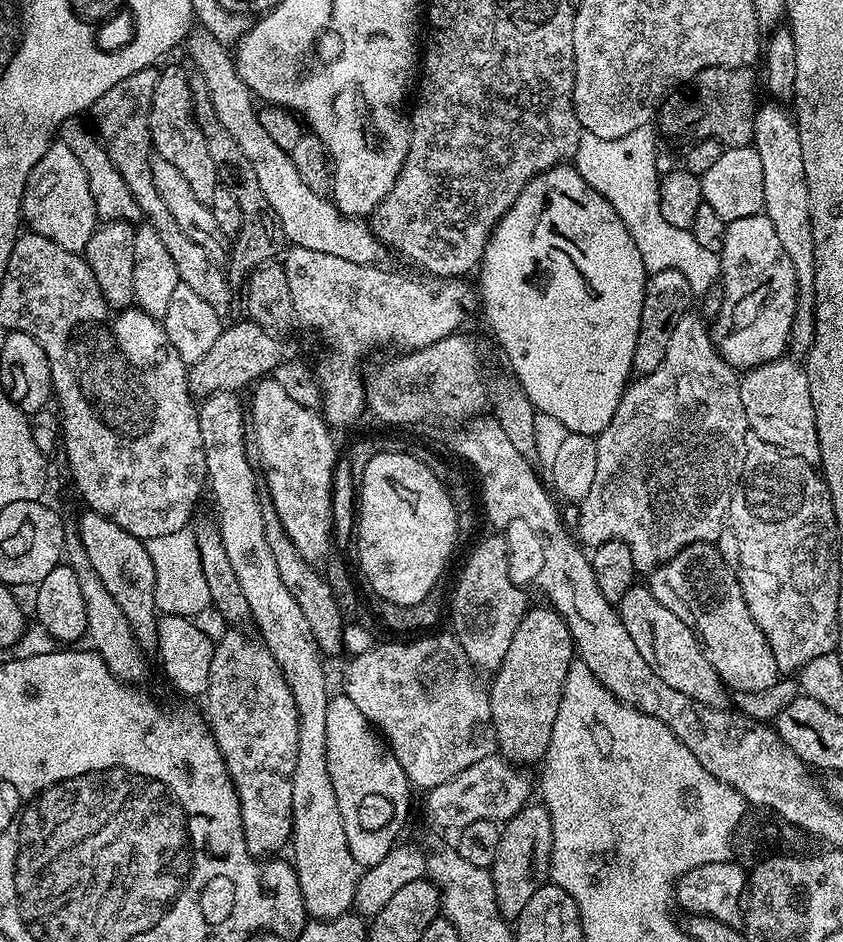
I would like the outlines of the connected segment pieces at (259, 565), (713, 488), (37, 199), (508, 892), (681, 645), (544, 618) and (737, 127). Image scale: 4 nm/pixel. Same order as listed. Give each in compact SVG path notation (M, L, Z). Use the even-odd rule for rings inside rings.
M215 392L199 401L200 429L204 439L204 453L208 467L207 487L212 488L212 500L216 503L215 519L220 526L222 546L226 546L226 558L230 558L230 566L234 566L234 574L242 585L242 595L246 597L246 606L250 606L250 617L260 627L259 637L265 647L272 652L278 662L290 690L294 694L294 706L298 710L298 762L294 762L294 778L292 779L292 848L291 863L296 870L296 881L300 883L305 913L313 920L333 920L346 914L354 905L356 882L358 879L358 857L348 849L346 826L342 814L338 810L336 788L330 778L330 766L326 762L326 710L330 699L328 680L324 677L324 664L318 642L314 633L302 614L293 594L282 582L278 574L277 563L270 554L269 543L266 542L264 529L265 505L260 505L260 496L256 493L258 474L252 470L248 461L248 448L244 445L246 434L246 408L240 405L236 392Z
M695 314L683 316L674 326L666 358L658 370L636 376L624 389L624 397L610 418L610 426L595 437L598 463L590 494L579 501L580 517L575 535L581 545L595 550L600 544L621 540L630 546L637 573L650 574L657 564L665 564L687 544L712 544L724 533L724 521L736 484L746 462L746 438L749 434L746 410L742 410L740 376L712 345L706 324Z
M59 142L49 143L48 153L40 159L38 166L34 166L28 185L24 187L20 215L27 231L36 232L42 238L50 238L50 242L58 242L62 250L83 253L86 242L90 242L90 238L96 233L98 217L94 198L90 195L90 184L86 182L86 170L82 170L82 162L74 158L70 146Z
M529 803L500 830L498 858L494 858L490 869L494 882L495 911L501 912L505 920L515 922L526 902L534 898L534 890L538 890L549 879L551 861L552 819L543 803Z
M634 586L622 594L618 605L620 621L626 626L626 634L630 634L634 646L638 646L638 654L646 658L646 666L666 682L666 686L674 686L678 694L686 694L686 698L694 698L700 704L716 706L721 703L726 686L720 681L720 676L706 662L706 654L701 648L696 634L674 614L674 610L666 610L658 598L647 586Z
M532 606L524 613L514 638L510 638L506 658L491 677L488 694L499 755L517 766L539 765L547 756L558 702L574 659L574 641L566 622L555 608L543 607Z
M751 67L704 68L683 88L678 88L664 97L658 109L659 131L676 140L686 140L685 142L716 139L724 148L751 145L758 107L758 80L757 77L756 80L752 77L752 71Z

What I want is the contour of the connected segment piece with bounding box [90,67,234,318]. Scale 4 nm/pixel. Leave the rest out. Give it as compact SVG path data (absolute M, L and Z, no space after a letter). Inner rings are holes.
M155 67L143 68L138 70L138 74L130 74L130 78L122 78L118 86L110 86L110 90L106 90L106 94L102 94L102 98L98 98L98 102L90 109L90 116L96 119L94 131L100 137L100 143L104 145L106 154L110 156L110 162L114 164L118 174L122 174L126 186L130 186L130 194L134 194L134 202L138 202L141 217L158 232L167 253L174 258L180 283L190 286L190 290L194 290L198 298L203 298L220 317L224 318L232 308L232 291L234 291L225 269L215 268L210 253L202 250L202 246L198 246L193 240L186 238L178 222L174 222L170 210L166 210L166 205L162 202L157 187L154 186L152 173L154 149L152 135L148 129L148 119L150 102L154 98L154 86L159 77L159 71Z

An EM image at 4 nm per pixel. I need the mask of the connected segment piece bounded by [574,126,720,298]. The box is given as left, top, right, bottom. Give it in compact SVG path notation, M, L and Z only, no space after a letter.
M652 126L630 130L630 134L622 138L598 138L598 134L581 131L574 167L578 174L582 174L582 178L586 178L586 182L590 182L590 186L594 186L594 190L598 190L598 194L602 194L602 198L606 198L606 202L610 202L610 206L614 206L626 230L630 230L630 238L634 238L634 246L638 246L638 254L642 254L644 269L649 274L658 270L678 270L678 274L690 282L693 297L704 298L711 293L708 291L715 284L717 287L720 280L720 254L714 250L705 250L689 229L670 226L670 222L662 218L662 206L658 202L662 172L656 169L656 136L657 129Z

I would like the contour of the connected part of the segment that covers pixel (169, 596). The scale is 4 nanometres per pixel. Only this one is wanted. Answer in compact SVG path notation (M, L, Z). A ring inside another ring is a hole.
M191 527L145 541L155 572L155 606L159 613L193 618L211 605L209 586L202 573L201 554L195 531Z

